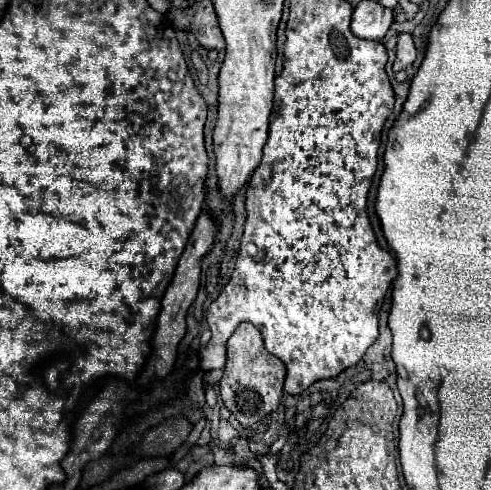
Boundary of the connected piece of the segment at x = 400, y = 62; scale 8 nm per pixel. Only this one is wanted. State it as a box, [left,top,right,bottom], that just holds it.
[393,34,417,72]

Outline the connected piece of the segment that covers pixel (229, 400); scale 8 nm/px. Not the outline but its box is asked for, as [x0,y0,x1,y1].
[219,322,285,426]

